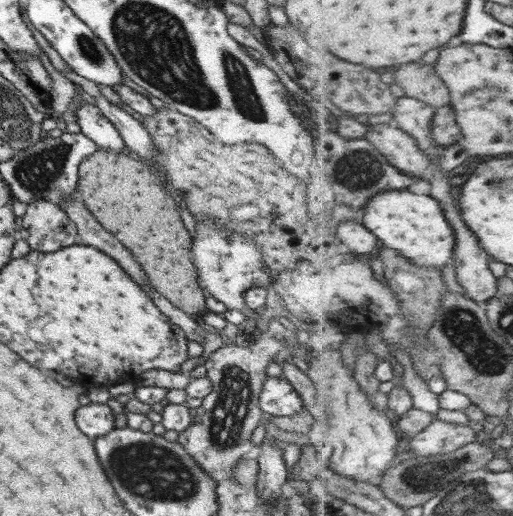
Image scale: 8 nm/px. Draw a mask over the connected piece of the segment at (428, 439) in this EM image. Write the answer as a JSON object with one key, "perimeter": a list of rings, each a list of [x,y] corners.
{"perimeter":[[[436,419],[428,428],[413,437],[412,450],[418,457],[454,453],[466,445],[476,443],[479,428],[473,424],[458,426]]]}

